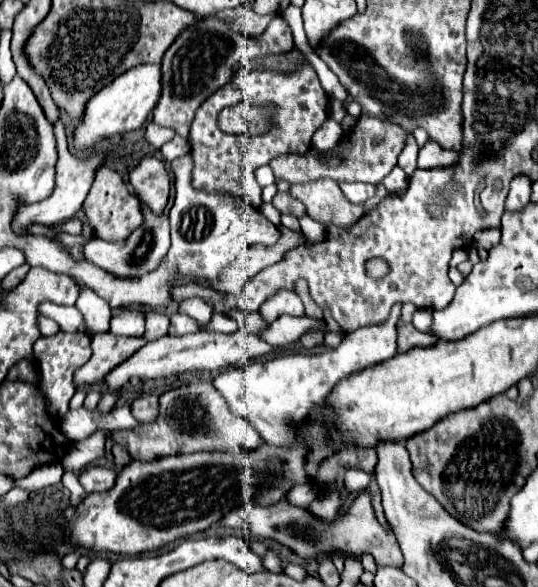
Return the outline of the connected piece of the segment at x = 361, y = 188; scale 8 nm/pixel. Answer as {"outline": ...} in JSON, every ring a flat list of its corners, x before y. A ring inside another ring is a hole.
{"outline":[[339,182,339,188,343,190,345,198,353,204,361,204,369,198,375,196,375,186,373,184,361,184,361,182,353,182,353,184,347,184,347,182]]}

